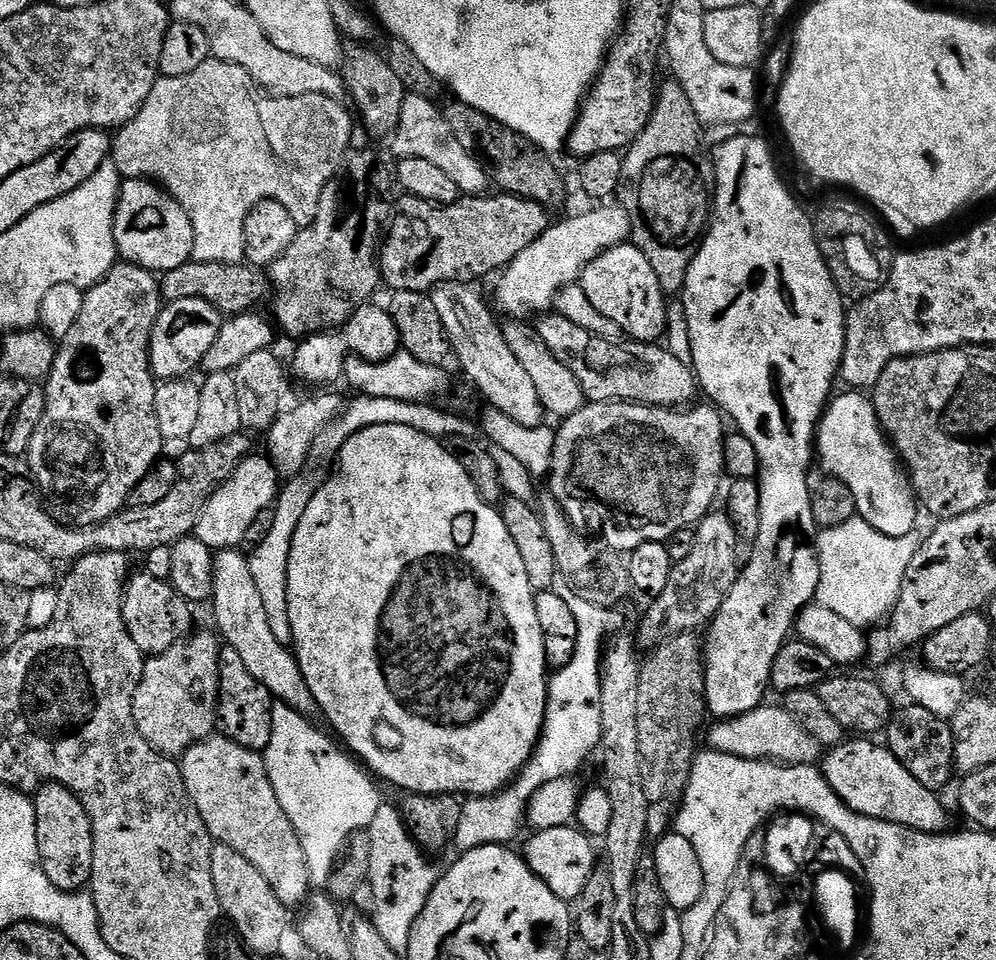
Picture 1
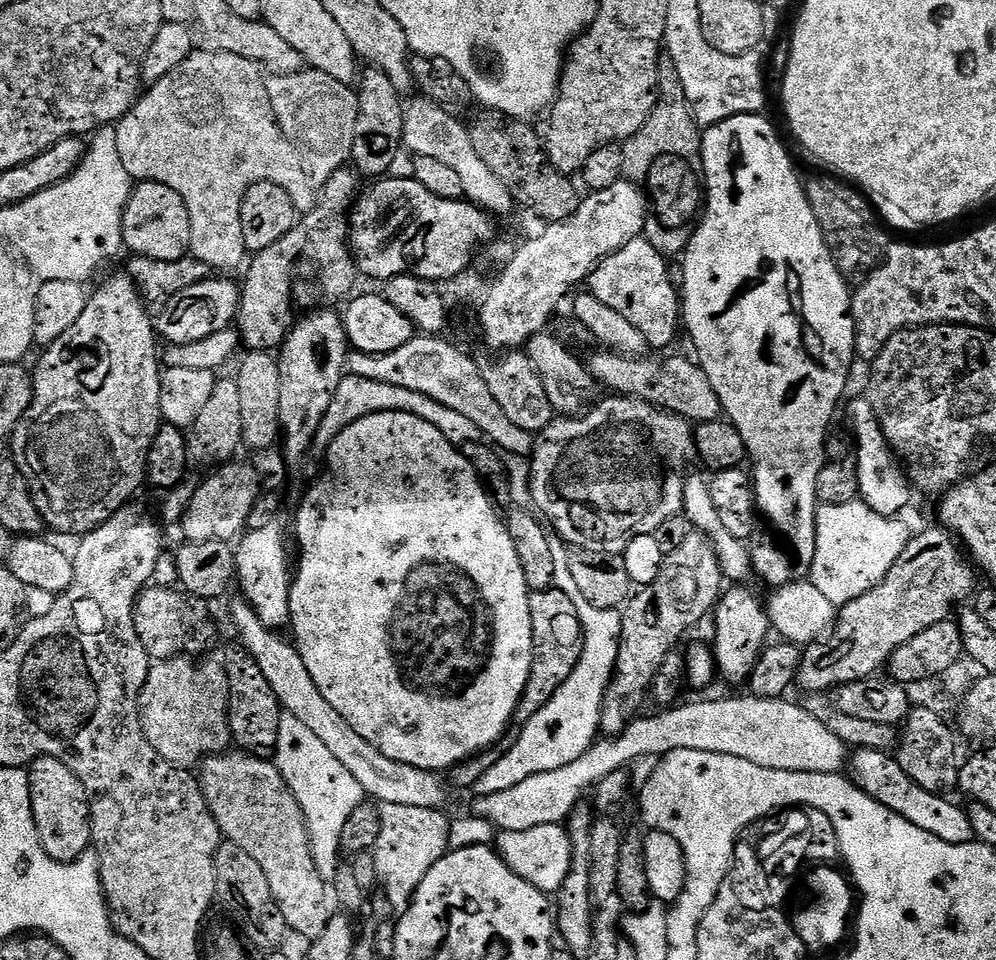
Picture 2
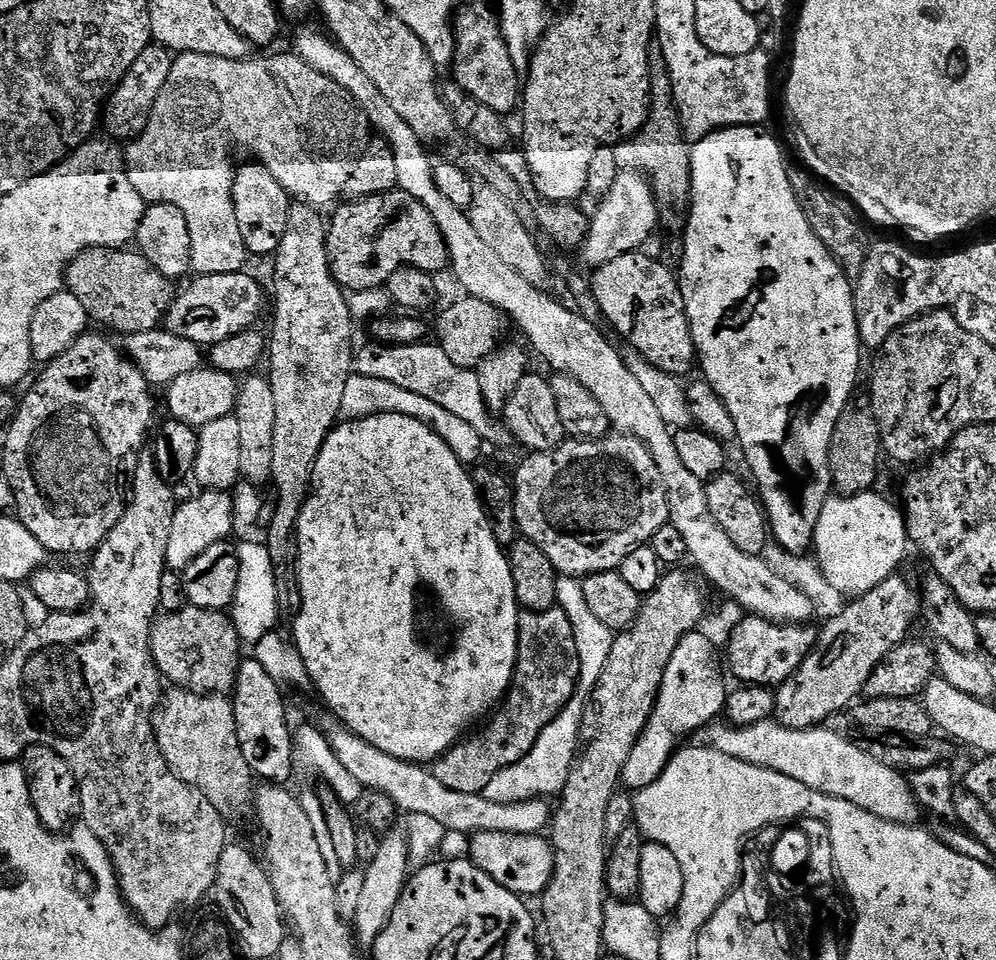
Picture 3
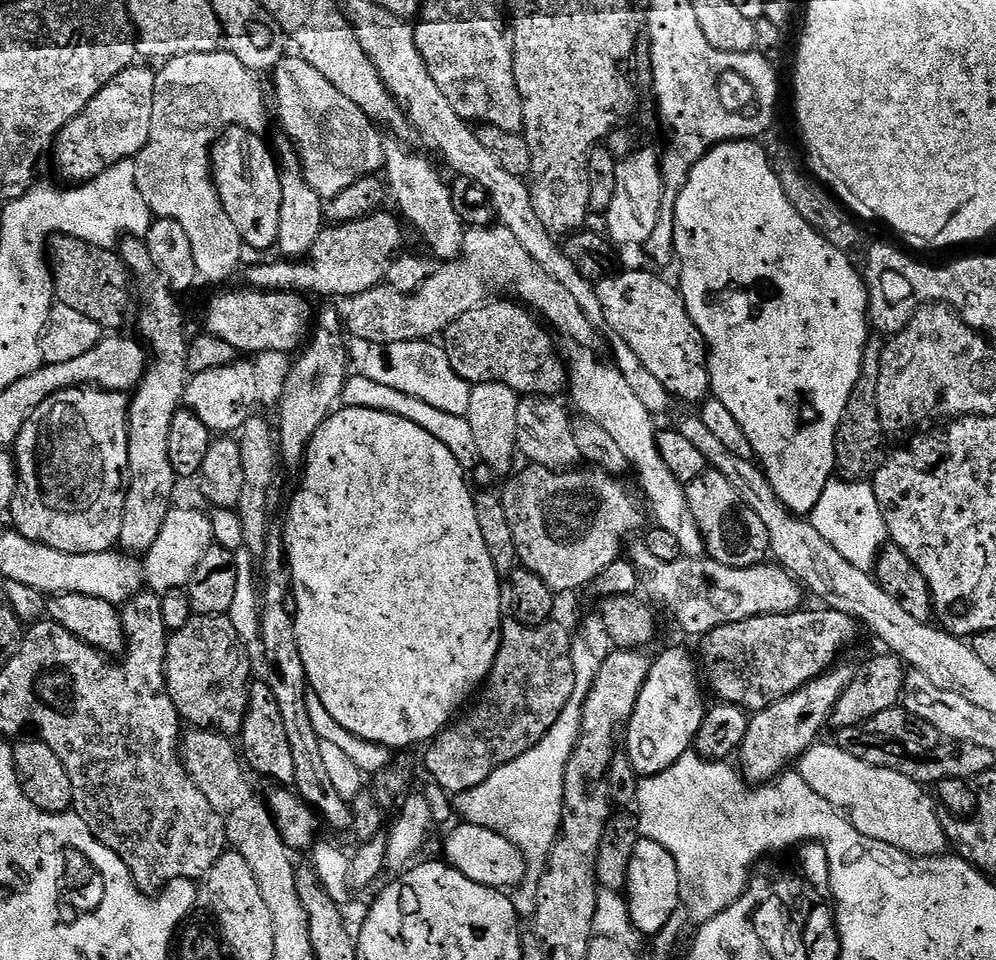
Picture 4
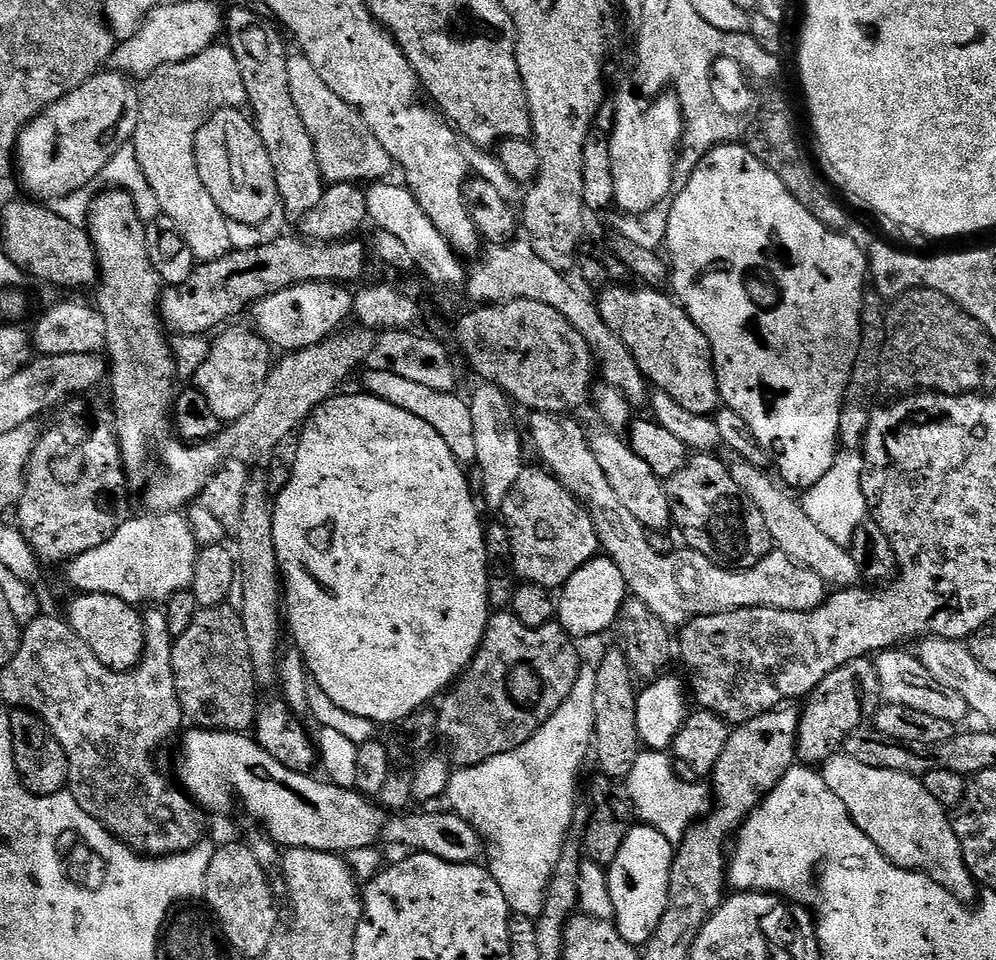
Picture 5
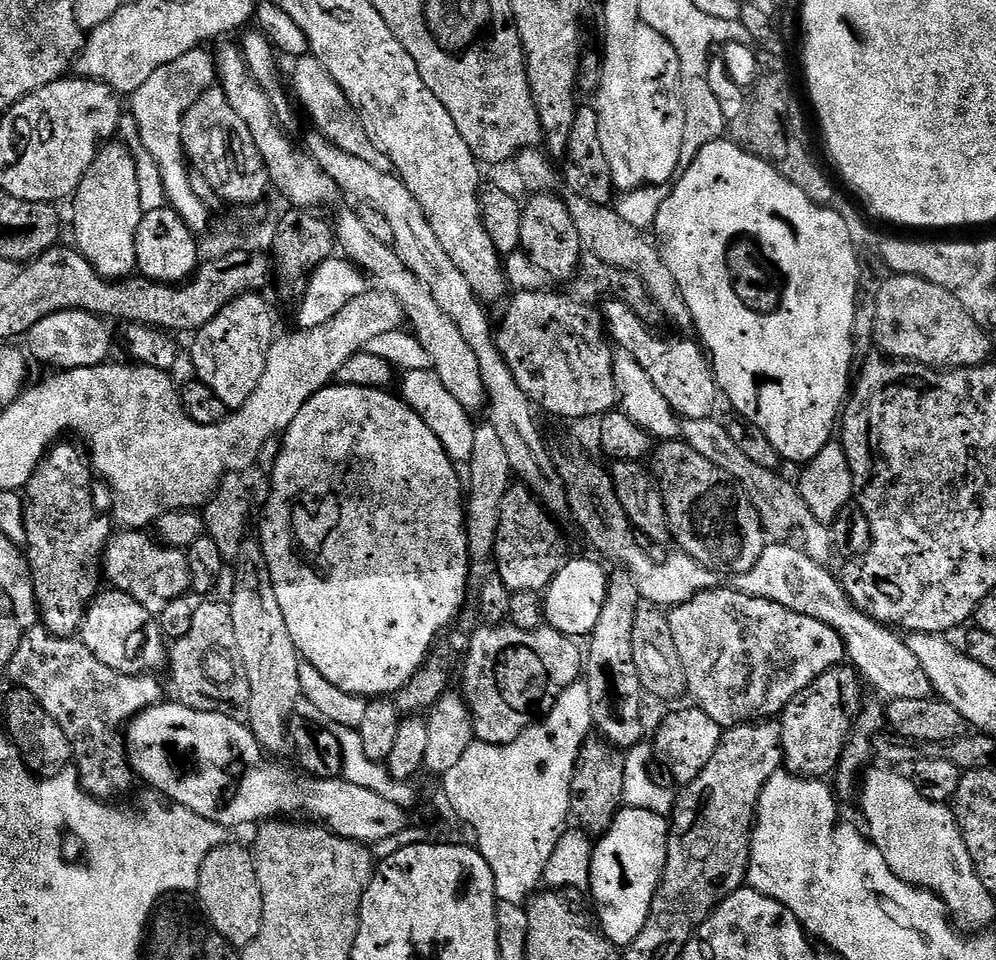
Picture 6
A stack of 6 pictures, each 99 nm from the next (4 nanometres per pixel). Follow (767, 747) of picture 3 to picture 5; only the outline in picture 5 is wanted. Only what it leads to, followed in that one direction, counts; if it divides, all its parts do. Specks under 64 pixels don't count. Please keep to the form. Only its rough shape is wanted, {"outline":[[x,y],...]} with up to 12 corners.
{"outline":[[845,754],[826,786],[889,862],[965,902],[978,885],[921,777]]}

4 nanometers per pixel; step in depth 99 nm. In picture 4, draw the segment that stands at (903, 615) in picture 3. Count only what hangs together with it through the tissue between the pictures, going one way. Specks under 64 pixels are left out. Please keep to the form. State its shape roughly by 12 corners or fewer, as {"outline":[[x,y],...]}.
{"outline":[[825,671],[761,707],[738,757],[766,782],[817,743],[846,683]]}

